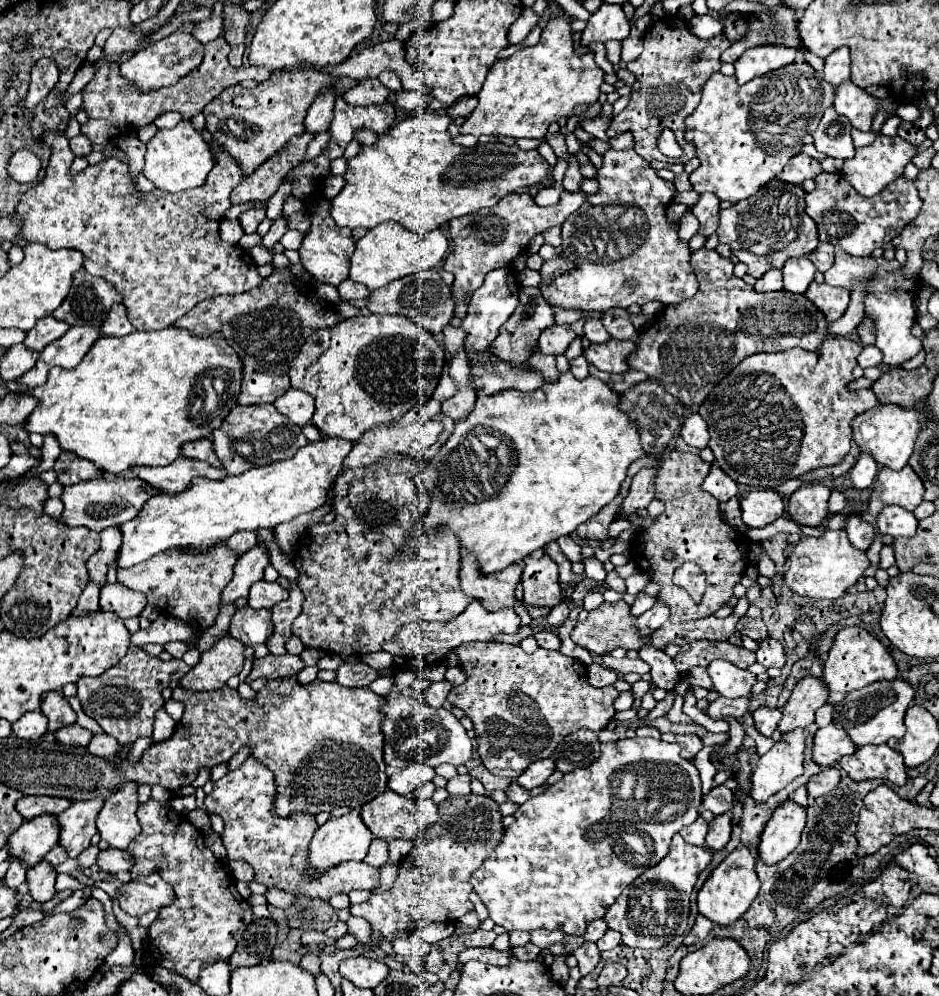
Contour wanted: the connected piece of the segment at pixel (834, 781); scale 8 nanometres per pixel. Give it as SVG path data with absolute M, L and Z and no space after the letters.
M826 767L820 773L812 775L808 781L808 795L810 797L820 797L826 795L828 791L832 791L836 785L840 783L840 771L834 767Z

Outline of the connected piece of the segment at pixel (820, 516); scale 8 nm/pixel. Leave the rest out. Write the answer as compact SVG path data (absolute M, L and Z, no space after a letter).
M802 485L798 491L792 493L788 501L788 513L794 523L818 527L828 515L828 497L830 487L826 485Z

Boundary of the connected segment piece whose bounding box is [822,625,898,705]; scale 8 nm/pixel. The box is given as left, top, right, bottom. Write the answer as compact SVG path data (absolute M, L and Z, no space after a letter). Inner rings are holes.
M854 625L854 627L844 627L836 633L832 649L828 653L828 659L824 663L824 675L822 675L822 679L824 679L824 683L828 685L828 691L830 691L828 703L836 705L846 697L846 693L850 693L854 689L862 689L870 683L876 683L876 681L882 681L882 679L892 681L896 677L898 677L898 667L896 667L892 655L866 629Z

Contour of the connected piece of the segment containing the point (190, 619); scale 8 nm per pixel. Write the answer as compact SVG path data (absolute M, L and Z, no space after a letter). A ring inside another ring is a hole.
M216 543L202 553L190 549L168 549L134 567L118 567L118 581L132 591L144 593L150 605L156 605L164 613L182 619L196 631L204 631L214 623L218 615L220 591L232 579L232 569L236 561L238 555L226 543Z

